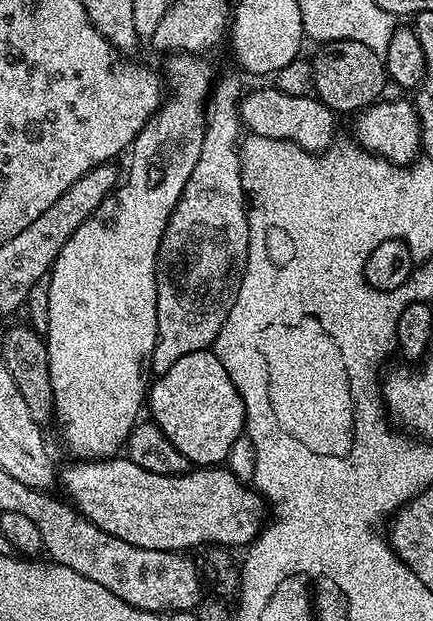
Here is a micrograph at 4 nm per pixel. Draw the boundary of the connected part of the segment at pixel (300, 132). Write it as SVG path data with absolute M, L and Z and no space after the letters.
M275 85L251 91L249 90L240 100L240 122L251 134L285 139L317 153L333 146L337 138L335 135L338 115L319 99L312 95L294 97L290 93L282 93Z

